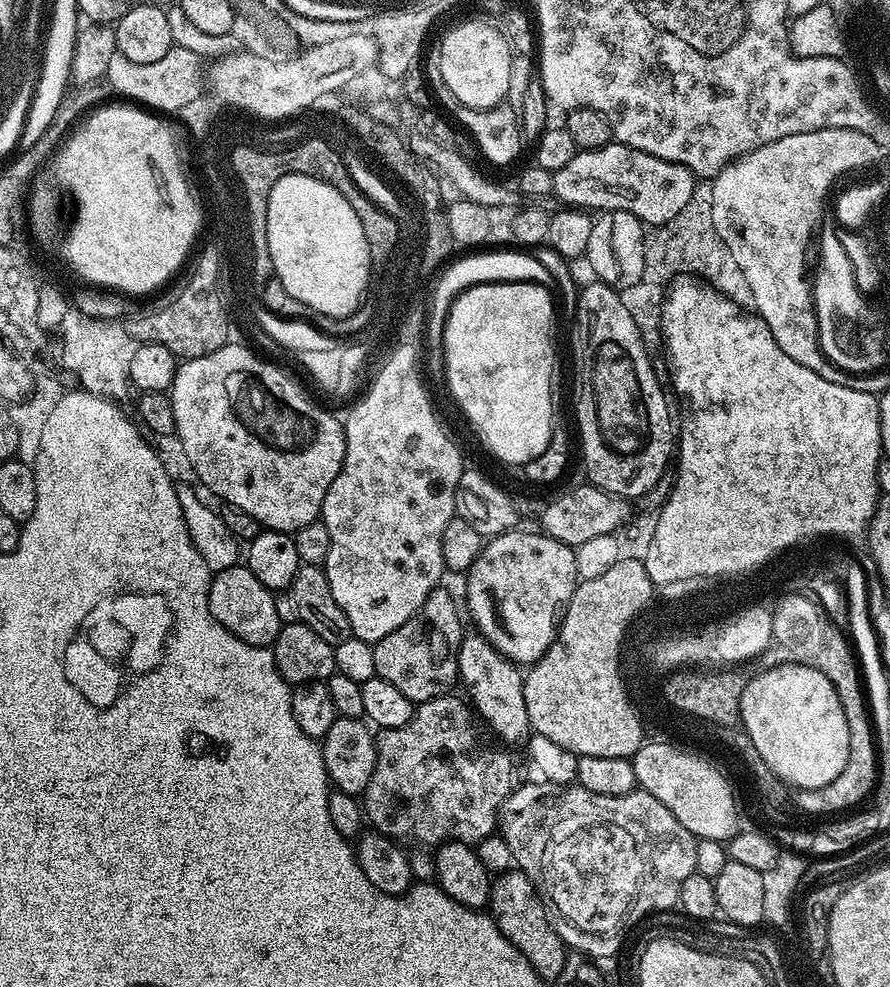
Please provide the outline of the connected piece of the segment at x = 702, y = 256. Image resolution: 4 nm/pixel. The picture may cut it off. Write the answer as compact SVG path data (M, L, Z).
M693 196L685 209L676 214L668 225L659 228L650 226L645 229L643 246L647 269L652 270L655 266L662 265L672 276L689 274L712 278L718 266L717 258L730 258L728 247L714 229L711 199L702 196Z

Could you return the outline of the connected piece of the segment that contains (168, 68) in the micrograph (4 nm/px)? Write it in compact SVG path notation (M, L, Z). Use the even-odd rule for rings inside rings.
M173 46L170 51L162 58L158 58L158 62L146 62L139 64L138 62L130 62L130 58L117 54L112 57L108 72L106 75L106 84L109 89L111 87L117 92L117 97L127 98L129 101L135 102L139 96L145 99L143 107L152 110L155 104L161 104L163 109L167 107L175 107L179 109L186 100L191 99L194 94L196 85L196 68L202 63L201 57L195 52Z

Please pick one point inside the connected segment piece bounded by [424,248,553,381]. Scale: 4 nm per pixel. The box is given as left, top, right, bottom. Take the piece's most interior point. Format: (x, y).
(503, 265)

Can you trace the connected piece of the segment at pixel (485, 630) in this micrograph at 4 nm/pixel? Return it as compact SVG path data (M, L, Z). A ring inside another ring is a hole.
M540 530L520 531L493 536L481 548L478 558L466 573L468 612L476 623L475 631L489 640L506 659L517 666L531 666L544 657L544 652L554 642L556 629L564 618L564 608L576 589L578 575L573 545L563 544Z

